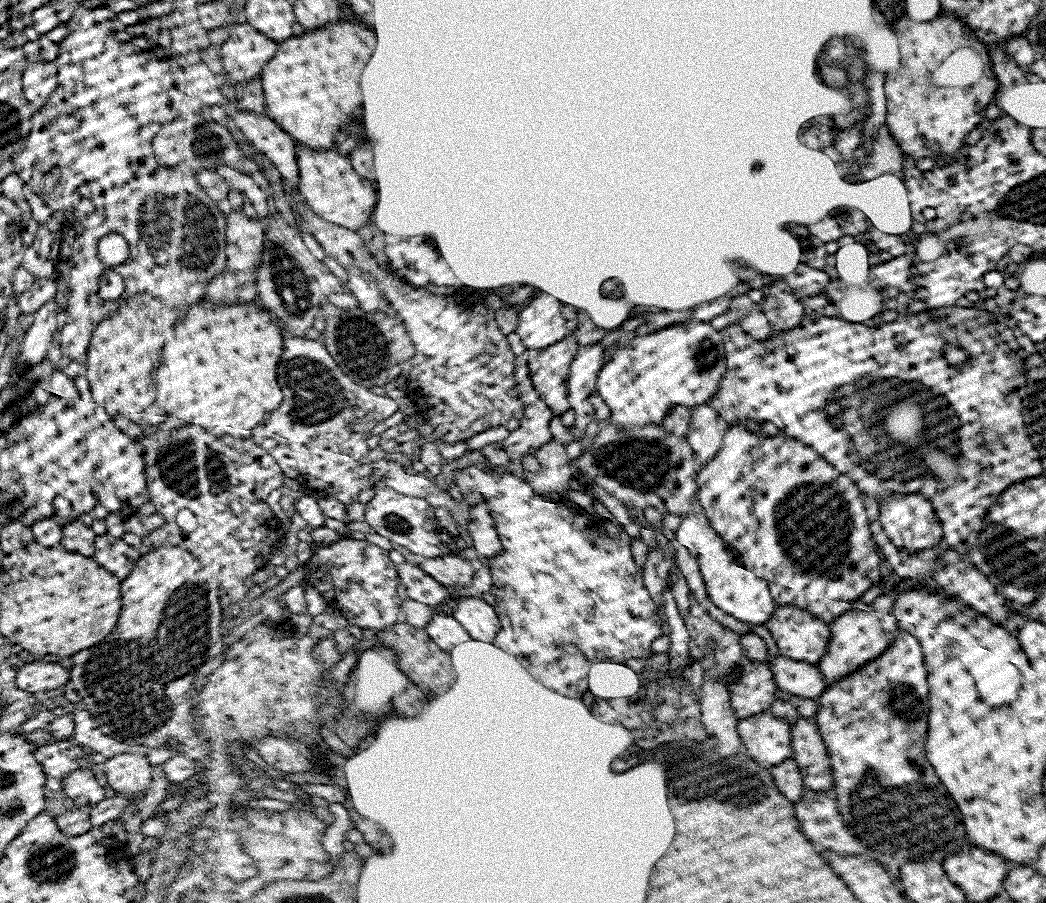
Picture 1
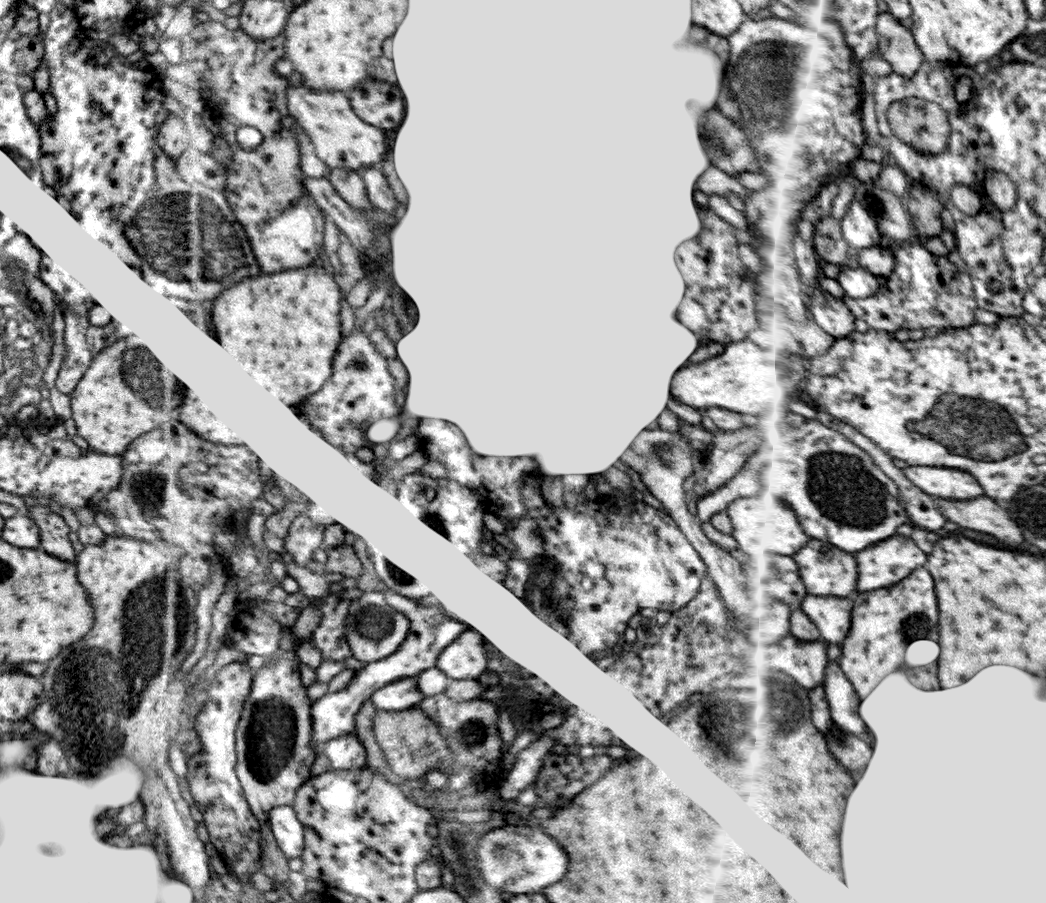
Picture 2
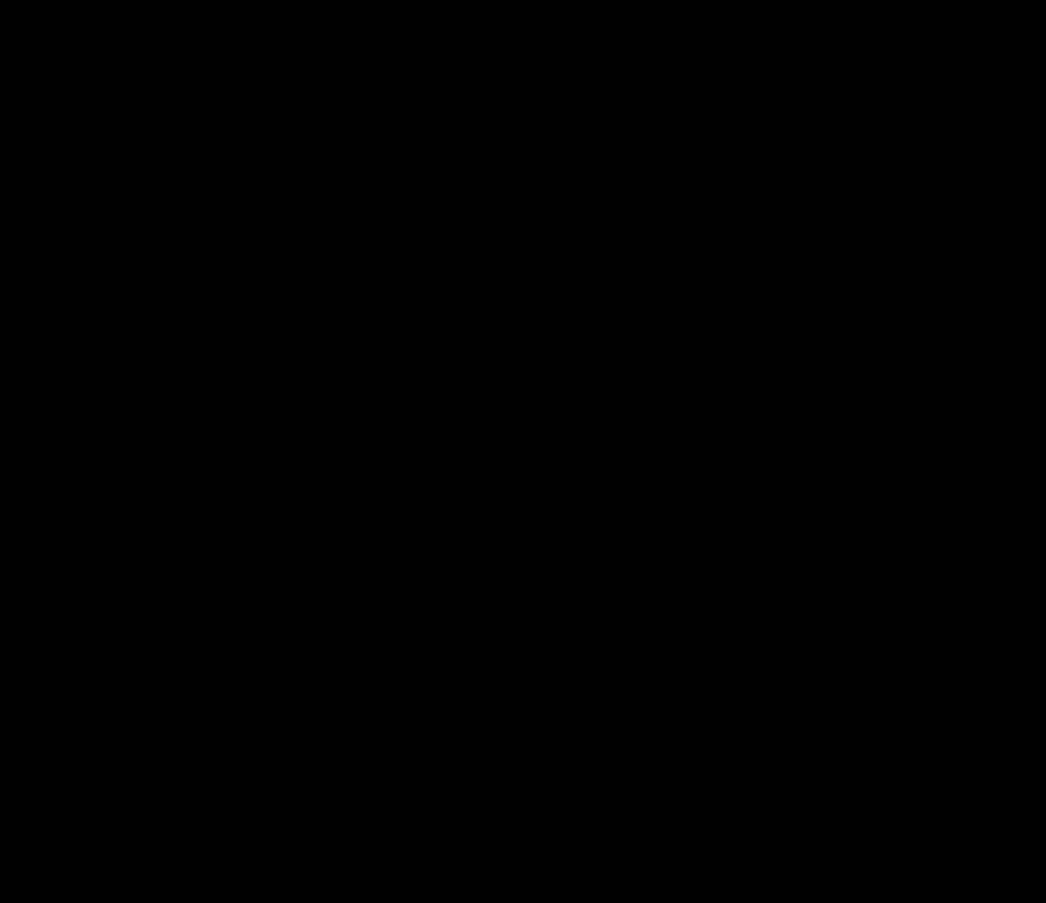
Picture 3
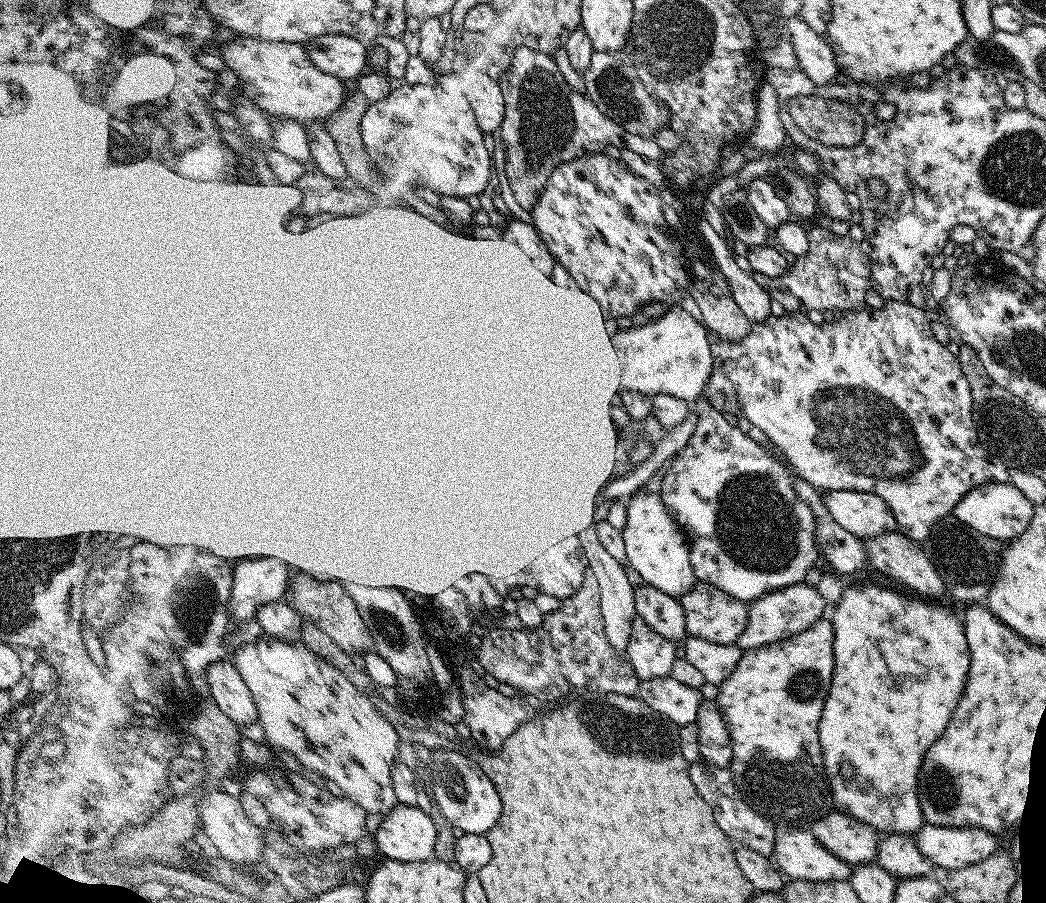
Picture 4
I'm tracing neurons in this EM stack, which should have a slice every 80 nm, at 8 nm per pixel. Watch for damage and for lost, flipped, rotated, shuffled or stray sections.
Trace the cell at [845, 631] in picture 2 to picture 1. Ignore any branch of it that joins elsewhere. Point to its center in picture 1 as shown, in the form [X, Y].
[799, 678]

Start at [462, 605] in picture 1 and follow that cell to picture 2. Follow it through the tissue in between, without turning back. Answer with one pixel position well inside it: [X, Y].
[464, 658]

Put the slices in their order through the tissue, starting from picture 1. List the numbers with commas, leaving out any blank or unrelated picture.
1, 4, 2

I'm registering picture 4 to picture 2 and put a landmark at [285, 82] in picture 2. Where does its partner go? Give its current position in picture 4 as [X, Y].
[213, 23]

